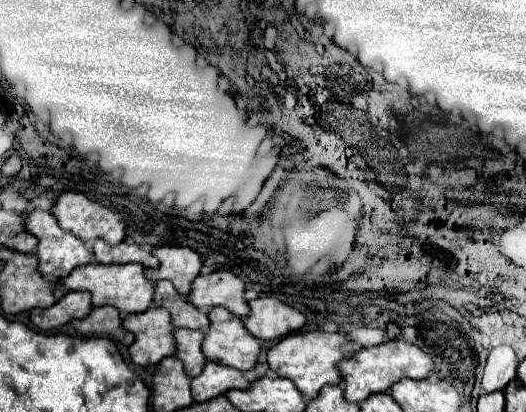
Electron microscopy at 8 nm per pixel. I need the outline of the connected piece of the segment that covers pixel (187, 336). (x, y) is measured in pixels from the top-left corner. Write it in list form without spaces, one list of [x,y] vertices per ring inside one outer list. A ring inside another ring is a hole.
[[[177,329],[175,331],[175,339],[177,339],[177,357],[183,361],[187,375],[197,377],[205,363],[207,357],[203,355],[203,331],[193,331],[193,329]]]

